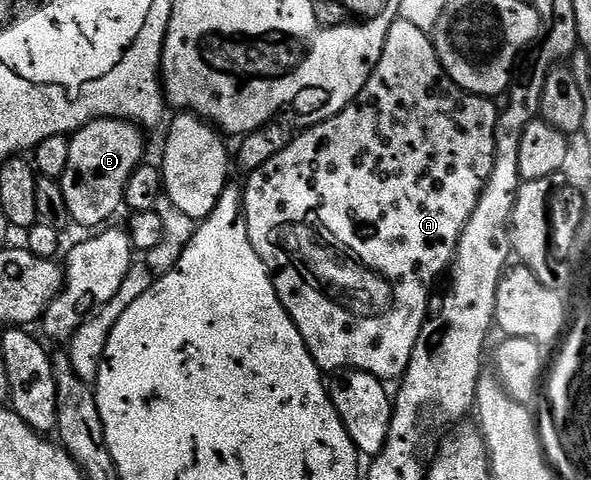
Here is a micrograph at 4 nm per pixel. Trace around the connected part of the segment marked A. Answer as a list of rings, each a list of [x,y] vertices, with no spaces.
[[[400,16],[389,28],[381,60],[367,77],[365,88],[361,88],[354,102],[350,102],[333,117],[308,125],[304,134],[296,133],[291,143],[281,152],[277,152],[273,160],[261,164],[261,168],[246,175],[247,186],[242,187],[243,215],[249,228],[249,240],[253,248],[257,248],[257,256],[261,256],[261,260],[270,270],[277,296],[287,309],[287,315],[293,320],[297,332],[301,332],[301,340],[305,340],[305,348],[309,348],[320,370],[364,370],[384,380],[402,379],[403,373],[409,368],[417,336],[421,336],[421,328],[427,319],[427,308],[433,297],[431,289],[434,288],[439,273],[442,270],[444,273],[455,258],[461,232],[469,216],[473,216],[473,208],[481,196],[483,185],[493,172],[498,119],[499,112],[492,99],[462,90],[445,72],[435,51],[432,35],[417,28],[417,24],[409,24],[409,20]]]

